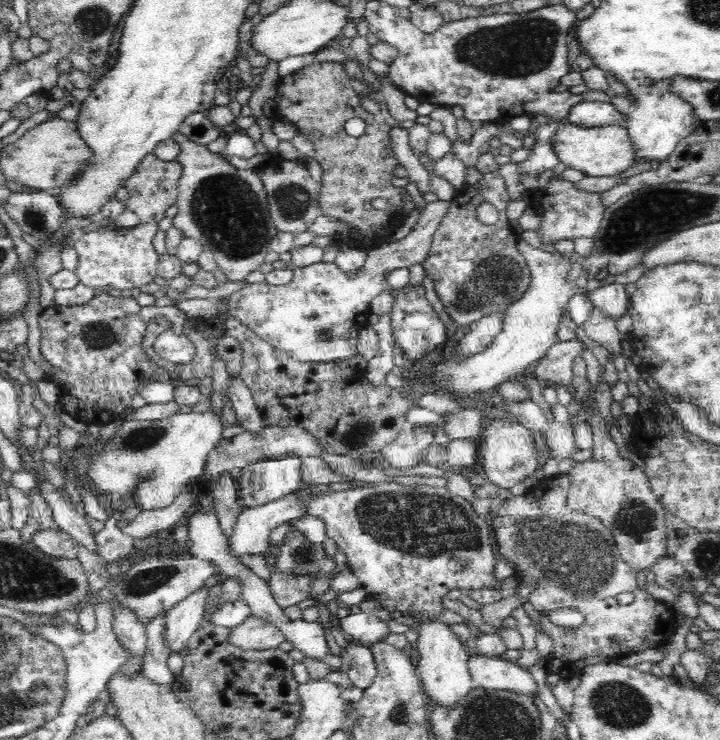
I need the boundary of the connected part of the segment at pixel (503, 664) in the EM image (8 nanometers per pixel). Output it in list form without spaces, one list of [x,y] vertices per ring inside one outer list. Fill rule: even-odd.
[[[478,654],[469,657],[468,668],[475,687],[521,694],[538,700],[540,688],[536,680],[528,668],[522,668],[516,662],[510,662],[502,657],[486,657]]]

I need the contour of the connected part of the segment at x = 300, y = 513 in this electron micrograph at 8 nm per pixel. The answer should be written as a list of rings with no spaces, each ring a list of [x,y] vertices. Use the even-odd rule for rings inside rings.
[[[307,480],[307,487],[301,493],[287,494],[283,497],[278,497],[272,502],[257,506],[256,508],[244,509],[238,516],[238,521],[234,526],[234,532],[229,537],[230,553],[240,558],[243,554],[266,554],[270,546],[270,535],[279,526],[288,524],[304,518],[308,514],[308,504],[312,498],[322,498],[332,494],[332,486],[330,484],[320,484]]]

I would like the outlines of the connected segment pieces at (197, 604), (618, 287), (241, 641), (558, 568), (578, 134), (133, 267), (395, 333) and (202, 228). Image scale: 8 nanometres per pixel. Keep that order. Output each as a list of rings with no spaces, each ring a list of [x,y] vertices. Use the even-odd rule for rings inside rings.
[[[203,585],[165,614],[162,642],[170,654],[178,654],[199,627],[209,590],[210,587]]]
[[[622,284],[600,285],[598,289],[586,292],[586,296],[592,301],[594,308],[612,319],[622,318],[633,308],[632,300]]]
[[[252,614],[240,626],[232,628],[232,636],[230,636],[230,641],[234,645],[244,650],[255,651],[279,648],[284,640],[285,636],[279,628]]]
[[[560,472],[555,477],[544,477],[524,495],[509,495],[507,499],[501,500],[489,517],[496,548],[504,557],[510,557],[514,561],[515,576],[534,581],[534,592],[528,601],[543,621],[540,629],[545,630],[553,640],[553,648],[546,658],[547,669],[549,674],[558,674],[565,679],[579,675],[584,666],[589,664],[619,659],[628,653],[667,644],[669,634],[680,620],[674,608],[656,600],[638,586],[636,572],[624,562],[612,533],[598,518],[566,509],[565,500],[570,482],[570,475],[567,473]],[[622,592],[634,594],[634,600],[627,605],[620,604],[618,594]],[[560,608],[578,610],[584,615],[585,622],[575,628],[554,624],[548,614]]]
[[[567,123],[558,125],[550,137],[550,144],[558,157],[561,168],[578,170],[587,177],[620,175],[629,168],[632,160],[632,145],[626,136],[625,127],[610,125],[585,127]]]
[[[141,222],[132,228],[100,227],[96,231],[78,233],[72,247],[78,253],[74,273],[80,284],[94,290],[114,288],[120,291],[140,289],[157,277],[158,254],[152,240],[158,232],[158,222]]]
[[[422,286],[410,289],[404,287],[400,291],[391,291],[391,293],[394,297],[393,310],[390,313],[393,346],[403,348],[402,352],[408,360],[419,361],[426,354],[435,352],[447,344],[443,320],[428,302]]]
[[[179,130],[171,137],[182,147],[176,158],[182,164],[182,176],[177,186],[175,205],[178,212],[173,218],[173,226],[181,230],[185,238],[200,242],[213,255],[227,282],[244,282],[265,263],[270,242],[277,234],[269,215],[266,186],[255,169],[237,169],[222,154],[192,142]]]

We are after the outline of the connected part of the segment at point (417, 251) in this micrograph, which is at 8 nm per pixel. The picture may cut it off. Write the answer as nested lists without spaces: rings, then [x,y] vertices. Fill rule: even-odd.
[[[434,200],[424,206],[418,222],[412,226],[408,236],[392,244],[382,244],[380,247],[367,248],[367,260],[364,267],[352,275],[344,275],[334,262],[320,262],[309,268],[293,268],[292,281],[285,286],[271,286],[265,283],[248,284],[242,290],[234,292],[229,301],[229,315],[240,321],[247,328],[256,332],[274,348],[286,350],[291,356],[302,362],[334,362],[348,359],[356,354],[357,340],[360,330],[369,326],[371,315],[370,303],[383,292],[385,277],[396,269],[412,268],[427,262],[433,242],[433,235],[440,226],[442,218],[448,214],[451,200]]]

